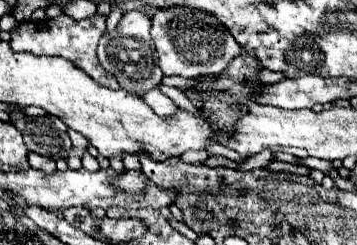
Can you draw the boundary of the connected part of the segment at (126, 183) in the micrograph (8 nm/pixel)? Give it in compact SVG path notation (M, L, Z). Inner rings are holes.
M122 171L122 175L116 179L116 189L128 191L128 193L140 193L144 191L146 175L142 171Z

